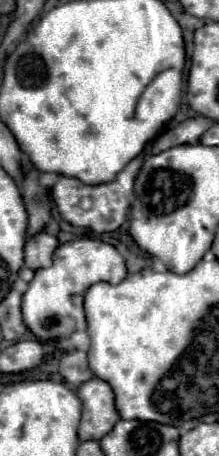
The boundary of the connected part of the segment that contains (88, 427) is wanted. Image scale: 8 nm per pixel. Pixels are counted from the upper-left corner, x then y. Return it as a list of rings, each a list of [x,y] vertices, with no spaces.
[[[92,378],[78,388],[78,398],[82,400],[82,422],[78,436],[80,440],[100,440],[112,426],[120,420],[114,408],[114,392],[108,382]]]

